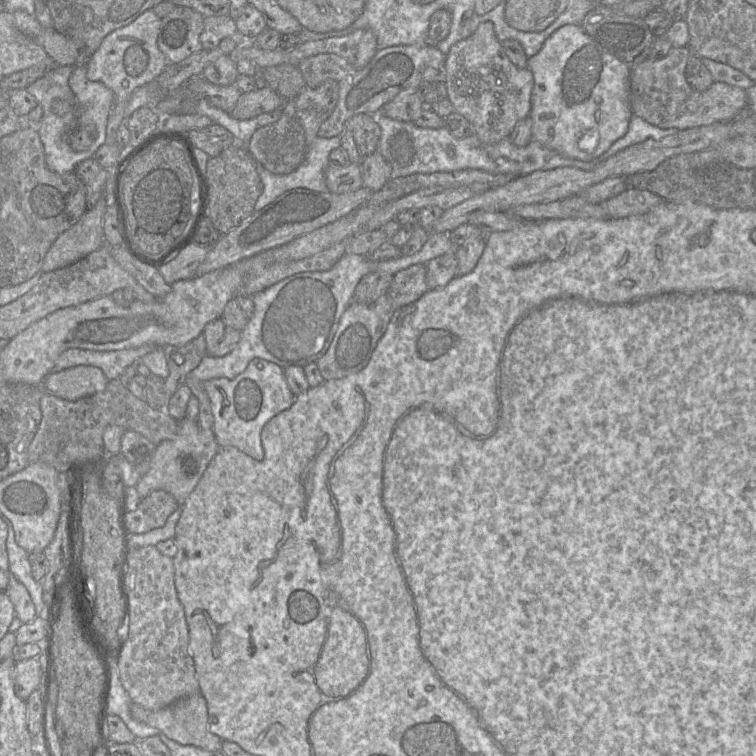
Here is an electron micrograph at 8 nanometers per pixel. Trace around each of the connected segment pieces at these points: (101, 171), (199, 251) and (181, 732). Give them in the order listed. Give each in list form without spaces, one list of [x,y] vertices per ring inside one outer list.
[[[89,158],[78,163],[73,172],[86,187],[86,211],[88,211],[104,195],[108,171],[93,158]]]
[[[194,242],[182,250],[174,260],[162,265],[159,272],[165,282],[170,285],[180,280],[193,278],[199,265],[206,259],[209,250],[209,246]]]
[[[200,693],[182,698],[157,711],[146,710],[139,704],[132,703],[130,712],[136,721],[159,729],[164,735],[179,744],[196,746],[214,753],[221,752],[223,740],[209,731],[206,699]]]

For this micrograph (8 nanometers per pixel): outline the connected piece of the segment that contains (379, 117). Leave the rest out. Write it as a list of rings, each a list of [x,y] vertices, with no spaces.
[[[382,112],[371,115],[374,115],[381,129],[377,150],[390,164],[392,179],[412,174],[432,174],[463,169],[477,169],[492,174],[507,174],[512,177],[524,176],[537,170],[551,170],[566,166],[590,170],[600,162],[631,145],[648,139],[658,140],[679,131],[677,128],[660,128],[632,114],[627,133],[616,140],[603,155],[591,161],[580,161],[565,157],[533,140],[523,147],[516,146],[510,137],[494,144],[486,144],[480,141],[476,135],[456,138],[446,126],[438,129],[424,128],[415,125],[413,122],[389,118]]]

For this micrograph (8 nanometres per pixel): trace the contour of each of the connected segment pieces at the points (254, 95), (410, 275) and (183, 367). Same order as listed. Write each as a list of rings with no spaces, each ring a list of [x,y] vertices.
[[[268,86],[243,93],[229,115],[237,120],[254,119],[260,114],[282,109],[284,100]]]
[[[415,264],[393,276],[387,294],[395,311],[415,302],[427,290],[426,266]]]
[[[203,334],[184,346],[164,346],[164,355],[169,375],[164,380],[165,392],[170,398],[183,384],[187,375],[194,370],[207,354]]]

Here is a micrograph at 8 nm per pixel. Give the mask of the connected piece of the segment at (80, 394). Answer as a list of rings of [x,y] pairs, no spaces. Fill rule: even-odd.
[[[79,365],[50,373],[41,385],[45,392],[73,402],[104,391],[108,382],[100,368]]]

